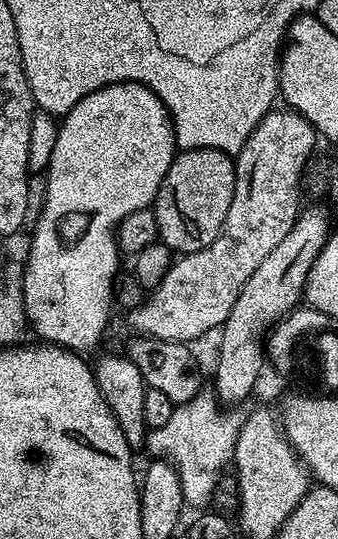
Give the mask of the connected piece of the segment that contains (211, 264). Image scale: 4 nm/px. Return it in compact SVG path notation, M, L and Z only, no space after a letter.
M272 108L260 120L257 128L253 128L249 140L245 140L238 154L234 155L233 204L229 204L229 216L225 216L223 232L217 236L217 240L213 240L213 244L172 261L167 275L157 289L144 297L142 306L126 311L125 318L135 330L134 333L188 344L207 331L220 329L229 312L233 312L233 304L237 304L237 296L241 296L241 288L245 288L249 276L253 276L261 260L265 260L265 256L269 256L269 252L273 252L273 248L285 240L289 228L293 228L299 219L299 185L303 182L303 169L315 150L317 135L305 116L290 108L279 109Z

